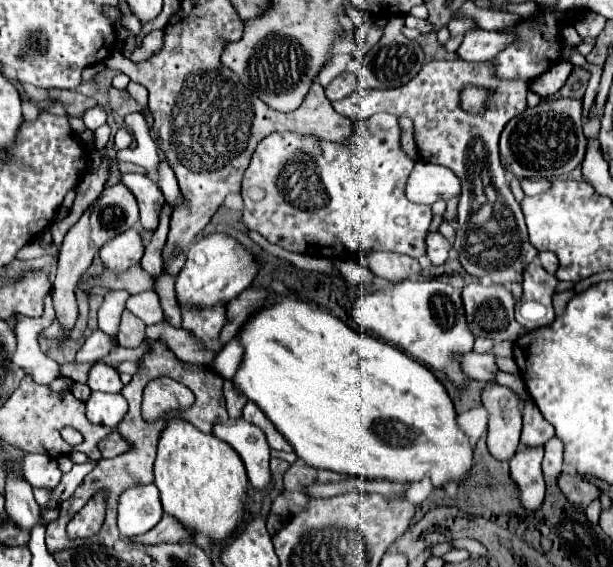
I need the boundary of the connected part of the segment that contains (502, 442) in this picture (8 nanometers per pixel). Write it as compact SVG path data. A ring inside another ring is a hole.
M489 384L481 398L489 410L487 448L495 460L511 460L521 436L519 400L509 388L499 384Z

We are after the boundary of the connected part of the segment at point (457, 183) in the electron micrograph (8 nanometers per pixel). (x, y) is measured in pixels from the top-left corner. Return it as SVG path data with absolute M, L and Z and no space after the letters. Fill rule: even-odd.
M419 160L407 180L405 194L417 204L435 204L437 200L449 202L461 196L461 180L453 170L439 164L425 164Z

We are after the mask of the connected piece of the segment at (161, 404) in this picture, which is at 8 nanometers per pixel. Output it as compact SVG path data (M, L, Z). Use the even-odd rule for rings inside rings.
M159 376L145 386L141 405L142 417L147 422L155 422L171 410L189 410L193 402L193 392L185 384L169 376Z

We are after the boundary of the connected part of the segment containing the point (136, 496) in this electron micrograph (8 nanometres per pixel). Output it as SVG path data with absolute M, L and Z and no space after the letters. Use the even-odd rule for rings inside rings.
M137 486L129 488L119 498L117 524L123 536L145 534L155 528L163 518L163 508L159 500L157 486Z

